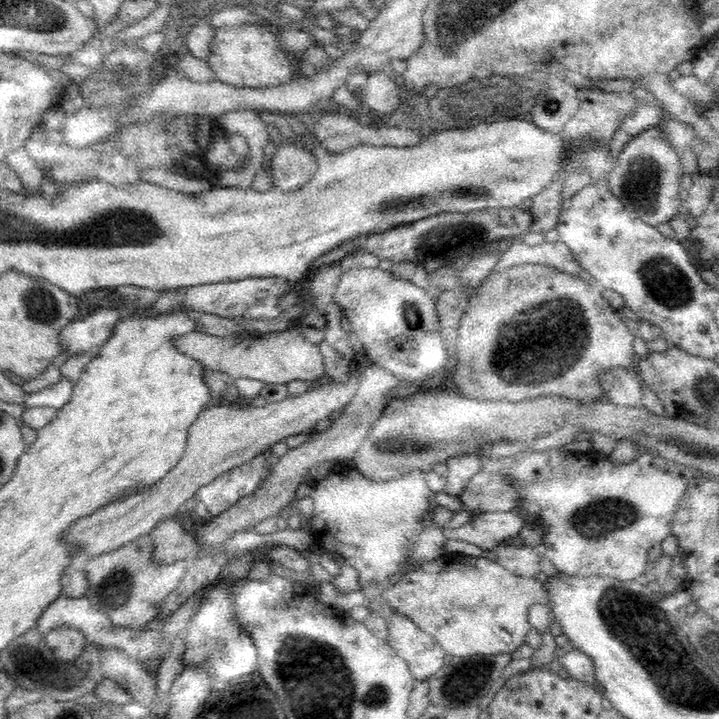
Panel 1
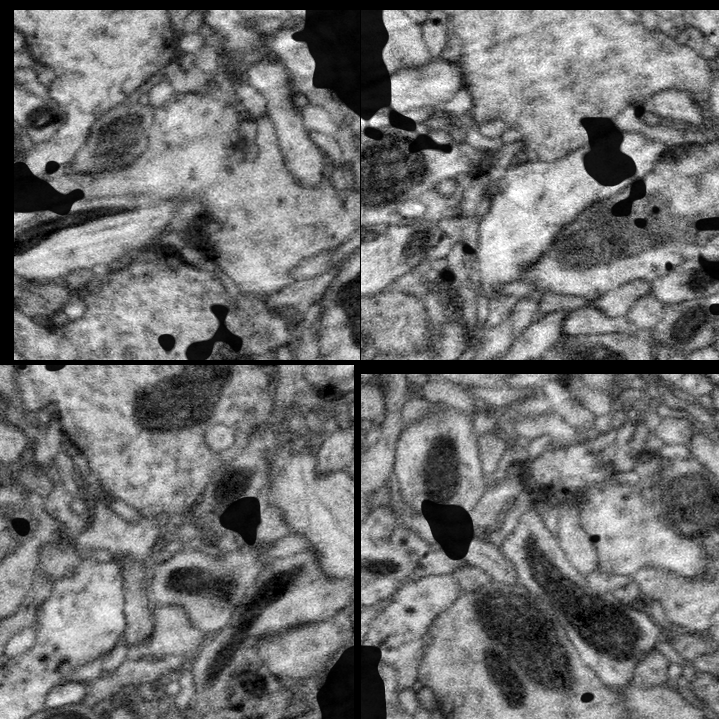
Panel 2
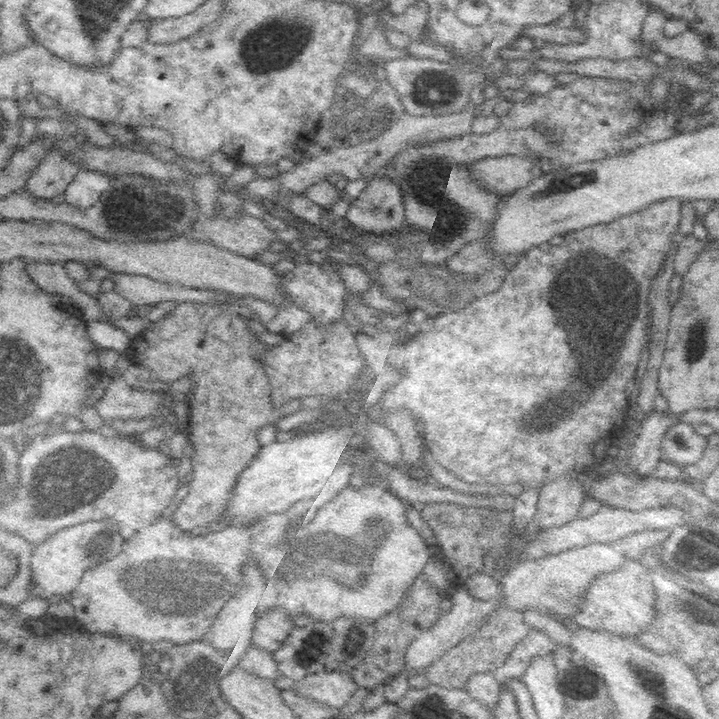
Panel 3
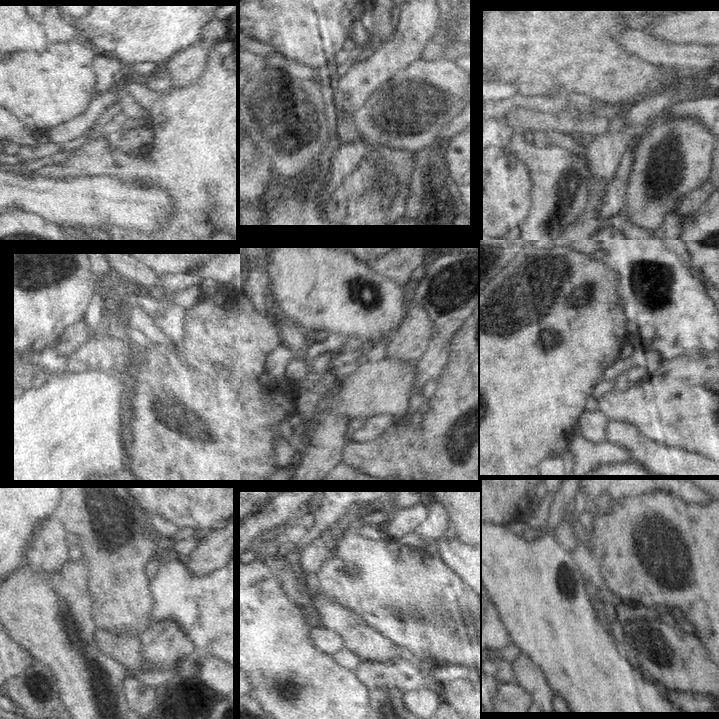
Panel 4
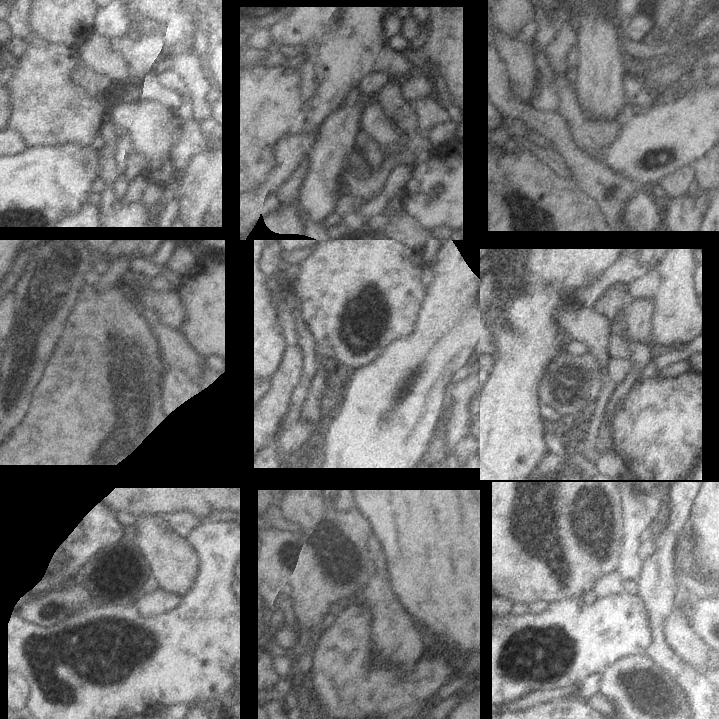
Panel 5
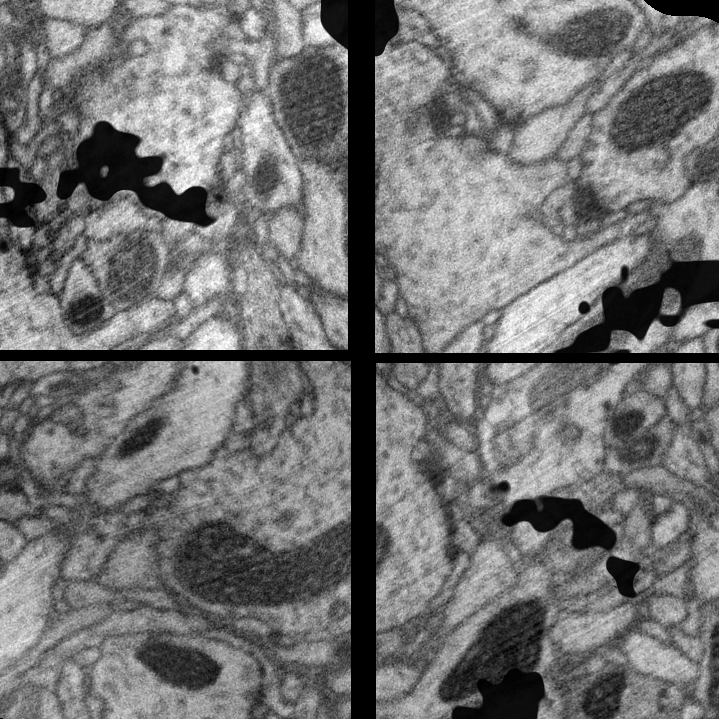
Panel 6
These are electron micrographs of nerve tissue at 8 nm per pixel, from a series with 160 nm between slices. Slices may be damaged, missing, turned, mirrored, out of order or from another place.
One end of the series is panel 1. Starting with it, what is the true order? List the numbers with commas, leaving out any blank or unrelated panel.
1, 5, 4, 2, 6, 3

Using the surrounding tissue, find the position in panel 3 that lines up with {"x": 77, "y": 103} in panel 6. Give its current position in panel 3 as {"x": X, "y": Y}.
{"x": 251, "y": 17}

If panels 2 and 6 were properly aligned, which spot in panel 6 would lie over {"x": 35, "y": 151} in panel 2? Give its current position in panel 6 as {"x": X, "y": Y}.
{"x": 126, "y": 308}

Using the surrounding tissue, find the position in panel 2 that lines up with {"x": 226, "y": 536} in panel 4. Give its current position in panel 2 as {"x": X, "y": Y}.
{"x": 100, "y": 525}

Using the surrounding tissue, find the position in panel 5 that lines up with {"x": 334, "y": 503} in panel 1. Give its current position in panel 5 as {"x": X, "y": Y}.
{"x": 495, "y": 5}

